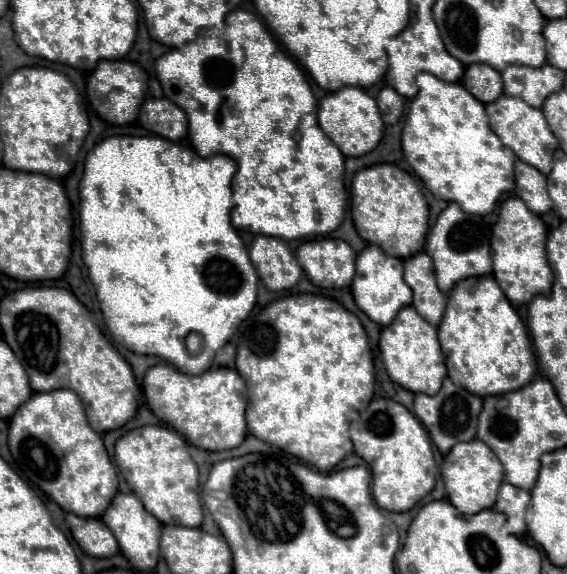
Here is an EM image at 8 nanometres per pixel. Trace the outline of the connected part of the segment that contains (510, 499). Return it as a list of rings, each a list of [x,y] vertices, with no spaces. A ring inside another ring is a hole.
[[[502,484],[494,510],[506,516],[504,532],[512,536],[522,536],[526,532],[526,510],[530,506],[530,492],[516,488],[512,484]]]

